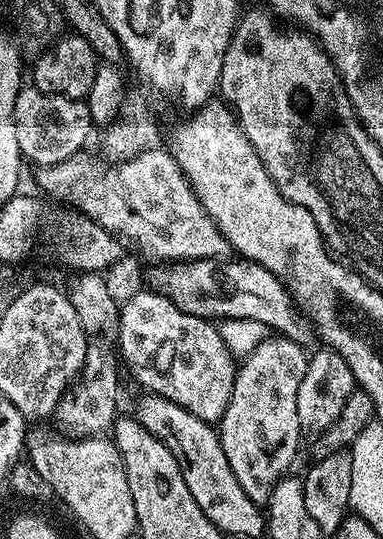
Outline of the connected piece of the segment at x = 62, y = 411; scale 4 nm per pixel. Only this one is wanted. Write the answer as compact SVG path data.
M93 341L90 342L87 349L87 357L83 361L83 369L81 374L74 379L70 387L65 390L63 397L59 401L59 405L54 409L51 416L52 422L57 422L56 430L62 436L71 439L92 439L101 437L112 428L115 420L118 418L117 412L117 367L119 371L119 359L115 354L114 348L108 347L108 342Z

